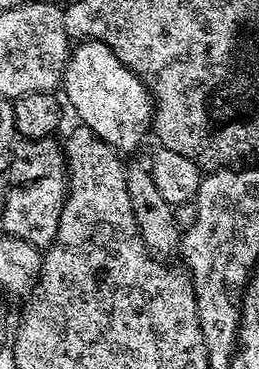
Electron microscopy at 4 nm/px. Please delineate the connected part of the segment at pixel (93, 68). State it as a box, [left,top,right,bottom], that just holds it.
[63,39,143,147]

